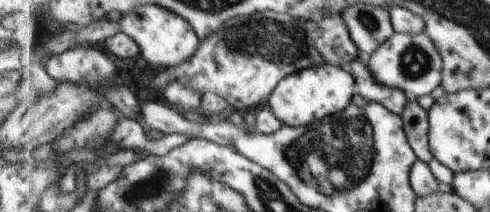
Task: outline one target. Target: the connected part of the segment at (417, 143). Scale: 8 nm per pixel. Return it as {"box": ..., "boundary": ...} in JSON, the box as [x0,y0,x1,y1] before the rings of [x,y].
{"box":[401,100,435,161],"boundary":[[[410,100],[401,116],[404,118],[405,131],[416,155],[422,161],[432,161],[435,154],[430,142],[431,120],[429,110],[422,109],[416,101]]]}

